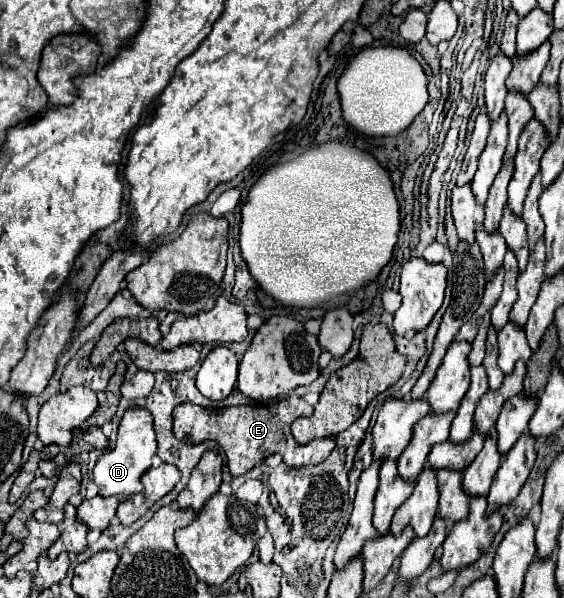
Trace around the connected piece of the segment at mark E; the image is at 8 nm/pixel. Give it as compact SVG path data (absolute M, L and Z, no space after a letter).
M297 396L283 398L275 404L229 406L223 410L211 410L211 408L195 406L191 402L183 402L173 410L173 422L175 422L173 432L175 432L175 438L185 444L199 444L203 440L217 442L225 450L231 476L241 476L249 472L267 454L281 454L287 466L299 468L299 466L323 462L333 450L333 438L313 440L305 446L293 440L289 426L297 416L303 416L303 414L309 414L309 404Z

